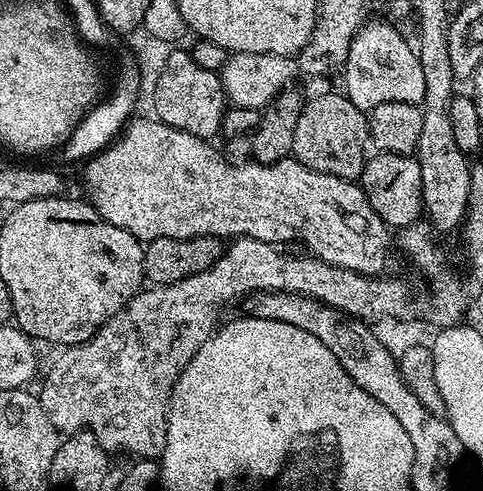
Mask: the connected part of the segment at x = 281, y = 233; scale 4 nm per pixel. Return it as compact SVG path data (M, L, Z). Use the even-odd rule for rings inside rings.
M155 117L149 119L133 118L131 122L124 127L120 134L100 152L93 155L83 164L84 168L84 187L88 190L86 194L87 202L105 223L110 225L118 225L122 229L126 229L136 239L147 241L149 239L161 239L162 237L174 237L175 239L192 239L195 235L214 235L217 237L243 237L246 239L257 239L258 241L266 241L273 245L285 245L293 239L296 243L305 243L307 250L316 258L326 261L335 267L342 269L350 269L356 271L360 275L371 275L380 277L385 274L384 271L388 267L388 250L394 247L394 243L388 240L390 229L382 221L382 217L378 217L378 213L374 213L374 209L370 205L370 201L364 196L364 190L361 189L359 182L343 179L342 177L330 176L326 173L315 172L314 169L308 169L300 164L293 157L283 159L277 163L257 163L255 161L229 161L221 152L216 152L212 148L213 144L207 139L199 139L190 133L186 133L182 129L174 129L170 125L161 123Z

